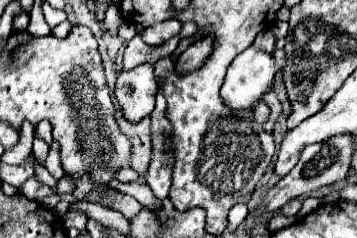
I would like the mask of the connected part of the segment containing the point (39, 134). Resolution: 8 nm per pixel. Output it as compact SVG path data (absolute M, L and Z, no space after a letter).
M48 120L40 122L40 124L34 128L34 136L36 136L36 138L42 138L48 146L52 146L52 128L50 128L50 122L48 122Z

